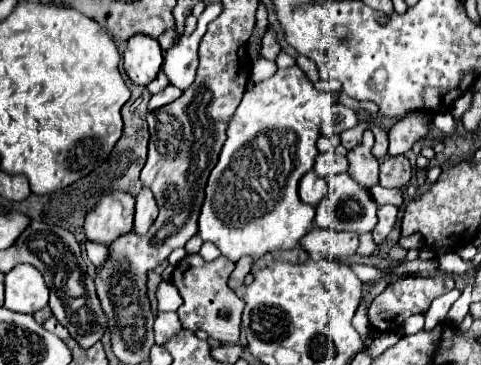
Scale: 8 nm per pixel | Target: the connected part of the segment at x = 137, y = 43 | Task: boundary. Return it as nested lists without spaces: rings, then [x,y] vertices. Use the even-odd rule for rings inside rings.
[[[133,36],[133,40],[129,40],[127,52],[123,56],[123,68],[135,84],[147,86],[157,76],[161,64],[163,50],[155,38]]]

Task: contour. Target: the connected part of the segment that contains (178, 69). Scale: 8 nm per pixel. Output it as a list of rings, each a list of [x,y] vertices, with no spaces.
[[[215,2],[215,4],[207,4],[205,12],[199,16],[197,28],[191,36],[181,36],[181,40],[177,42],[177,46],[169,48],[165,52],[165,64],[163,64],[163,72],[167,74],[169,82],[181,90],[189,88],[193,78],[195,78],[195,70],[197,70],[197,50],[199,50],[199,42],[207,32],[207,24],[211,24],[219,14],[223,12],[223,4]]]

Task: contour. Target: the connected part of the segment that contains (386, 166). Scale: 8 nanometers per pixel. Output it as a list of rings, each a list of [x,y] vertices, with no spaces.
[[[387,156],[381,160],[379,184],[383,188],[405,188],[411,180],[411,162],[407,156]]]

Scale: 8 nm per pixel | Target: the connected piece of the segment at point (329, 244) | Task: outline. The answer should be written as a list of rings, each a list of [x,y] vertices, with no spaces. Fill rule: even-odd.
[[[313,228],[305,238],[301,238],[301,246],[309,254],[319,254],[323,258],[337,256],[337,258],[349,258],[357,252],[359,236],[351,232],[335,232],[325,228]]]

